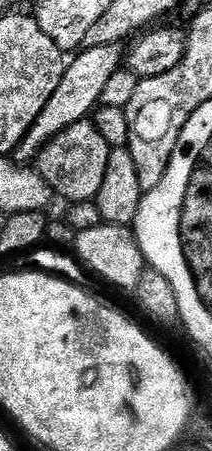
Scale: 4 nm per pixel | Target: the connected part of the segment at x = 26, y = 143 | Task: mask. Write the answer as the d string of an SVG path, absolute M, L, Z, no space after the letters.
M122 43L103 44L102 47L82 49L77 56L74 62L72 59L66 65L63 80L59 80L59 88L55 88L51 100L47 100L47 108L39 112L35 124L21 141L22 151L30 150L30 155L36 156L56 134L63 132L71 124L86 121L101 102L103 88L107 88L107 80L111 80L111 76L115 76L115 72L123 66Z

